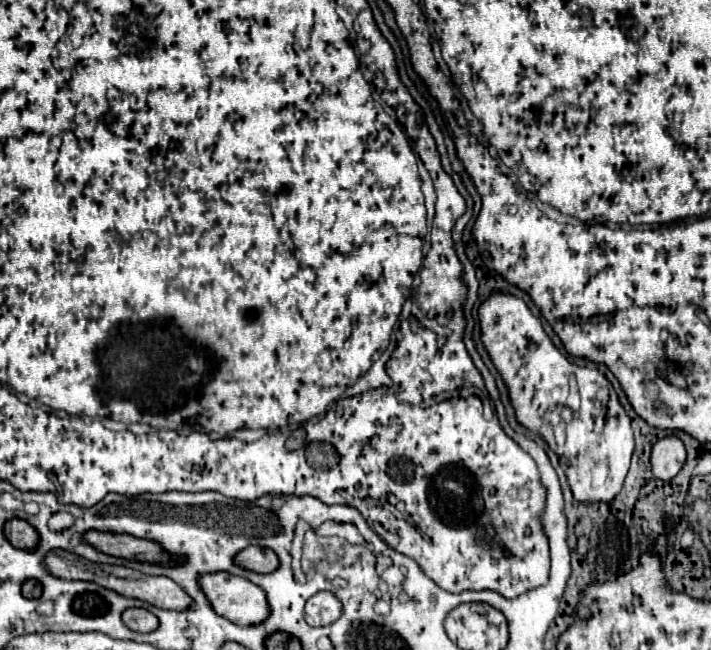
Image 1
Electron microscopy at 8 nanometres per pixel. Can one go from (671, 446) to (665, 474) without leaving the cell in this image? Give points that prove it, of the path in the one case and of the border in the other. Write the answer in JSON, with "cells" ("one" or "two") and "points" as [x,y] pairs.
{"cells":"one","points":[[661,471]]}

